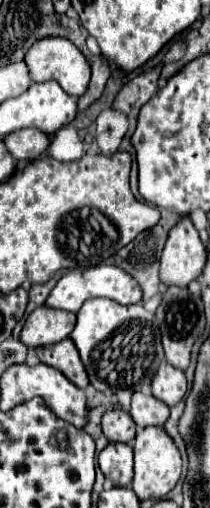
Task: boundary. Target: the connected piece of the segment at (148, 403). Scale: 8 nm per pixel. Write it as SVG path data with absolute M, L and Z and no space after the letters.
M136 391L132 395L132 407L130 407L130 415L136 421L138 427L148 427L148 425L164 425L170 411L168 405L164 405L160 399L148 395L148 393L140 393Z

